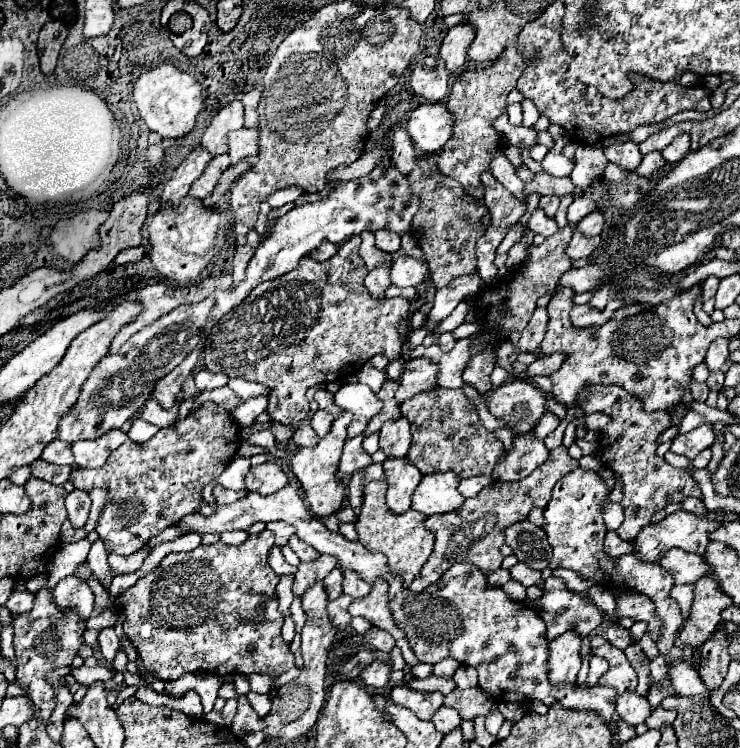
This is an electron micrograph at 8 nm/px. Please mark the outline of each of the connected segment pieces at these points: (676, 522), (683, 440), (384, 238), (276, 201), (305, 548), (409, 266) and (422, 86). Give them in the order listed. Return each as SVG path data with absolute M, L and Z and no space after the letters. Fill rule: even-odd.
M674 512L670 516L666 516L662 522L658 524L650 524L646 526L640 536L634 540L634 550L636 554L640 556L640 560L644 562L656 562L666 550L670 550L672 546L676 548L682 548L684 552L692 552L692 554L702 554L706 544L708 544L708 536L718 530L722 526L722 520L720 520L720 514L722 512L710 512L710 514L704 514L704 516L696 516L696 514L690 514L690 512Z
M710 424L698 426L688 434L678 434L670 446L674 454L682 454L688 460L694 460L702 450L710 448L714 444L714 430Z
M386 228L376 232L376 246L388 254L392 252L398 252L400 250L400 236L394 234L394 232L388 232Z
M292 186L288 190L278 190L272 196L268 196L268 204L272 208L280 208L280 206L284 206L288 202L294 202L300 194L302 194L302 188L296 188L296 186Z
M292 536L292 540L288 540L288 546L298 554L298 558L302 562L312 562L312 560L316 560L320 556L314 548L310 548L308 544L304 544L298 536Z
M398 254L396 260L392 262L390 280L396 286L402 286L402 288L406 288L406 286L418 286L418 284L426 282L428 278L430 278L428 266L422 264L422 262L418 262L412 256Z
M428 56L416 64L410 76L412 92L428 102L440 102L448 94L448 72L444 70L444 62L436 56Z

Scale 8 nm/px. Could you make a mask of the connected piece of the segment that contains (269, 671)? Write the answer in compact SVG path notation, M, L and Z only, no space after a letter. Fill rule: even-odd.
M264 530L250 534L240 546L216 542L198 546L192 552L172 552L158 568L140 576L140 580L118 596L118 612L124 618L122 628L140 654L142 666L158 680L176 680L186 672L208 672L216 676L228 674L266 674L272 680L294 666L294 656L288 644L280 638L282 614L278 612L276 584L278 576L268 566L268 550L274 544L274 534Z

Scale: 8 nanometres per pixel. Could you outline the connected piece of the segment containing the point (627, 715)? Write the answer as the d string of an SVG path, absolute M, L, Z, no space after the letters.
M624 692L616 698L616 712L620 720L624 720L630 726L636 726L650 716L650 704L636 692Z

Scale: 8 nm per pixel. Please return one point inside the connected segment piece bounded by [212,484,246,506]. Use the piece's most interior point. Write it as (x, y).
(222, 496)

